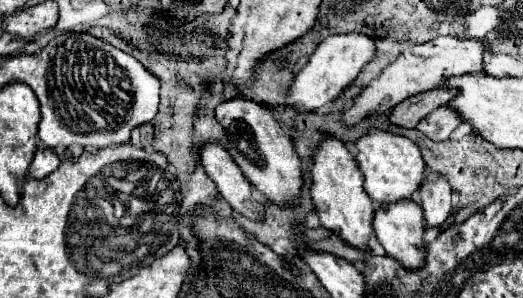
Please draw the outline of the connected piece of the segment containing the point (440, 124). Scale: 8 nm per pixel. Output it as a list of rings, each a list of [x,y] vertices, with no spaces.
[[[442,106],[442,108],[434,110],[432,114],[428,114],[416,128],[432,140],[446,140],[462,122],[464,120],[458,114],[458,110],[454,110],[450,106]]]

